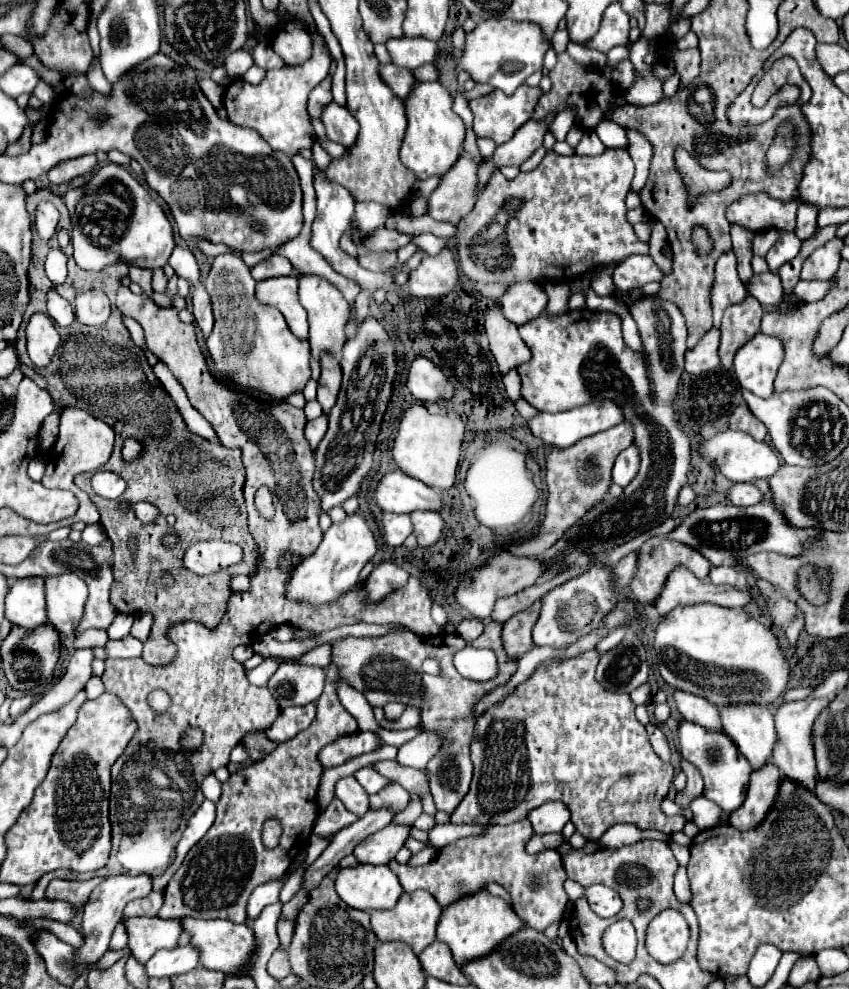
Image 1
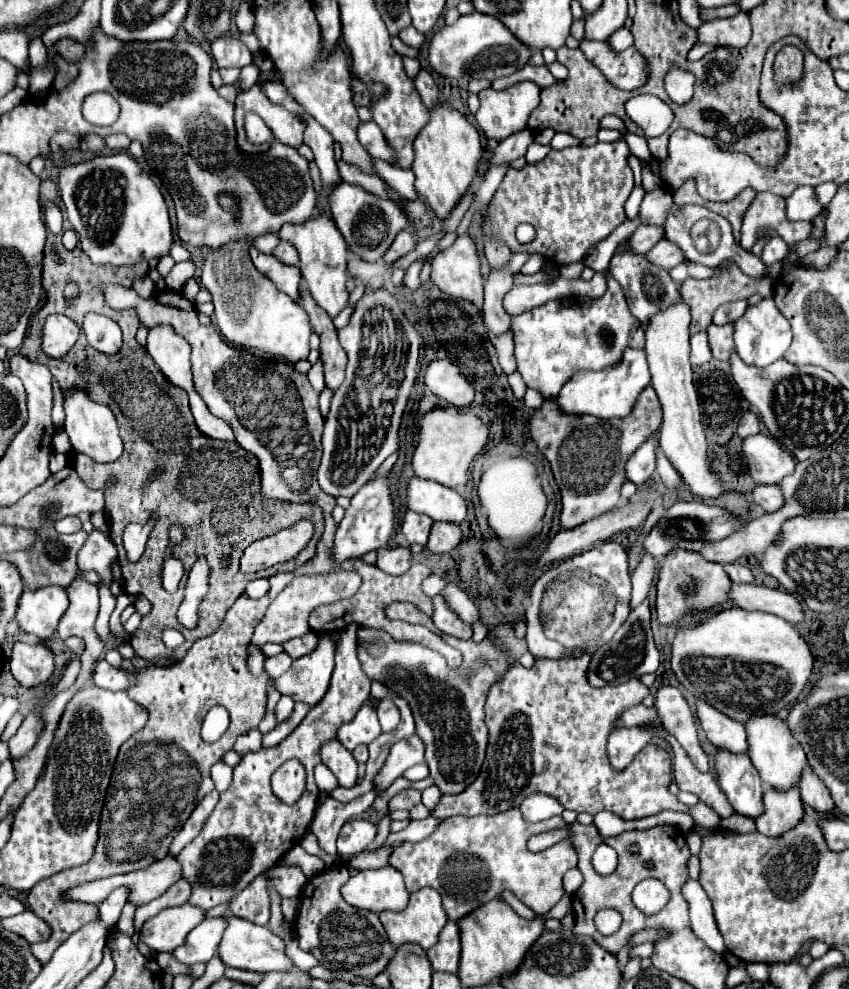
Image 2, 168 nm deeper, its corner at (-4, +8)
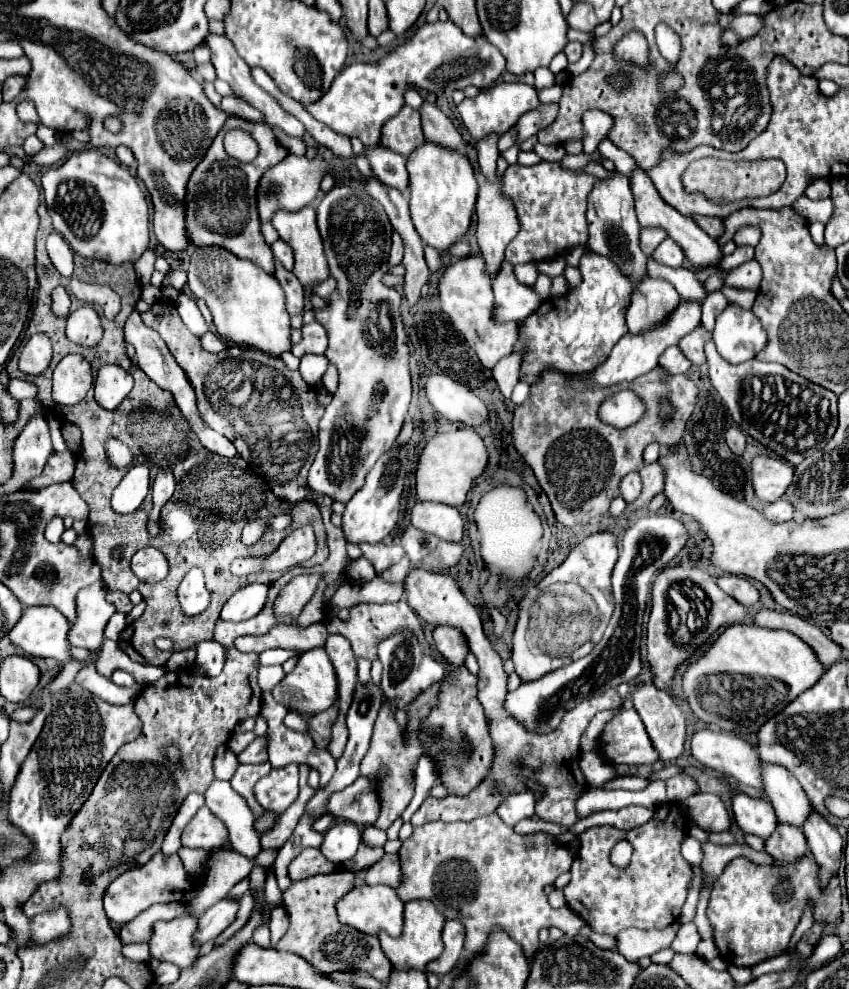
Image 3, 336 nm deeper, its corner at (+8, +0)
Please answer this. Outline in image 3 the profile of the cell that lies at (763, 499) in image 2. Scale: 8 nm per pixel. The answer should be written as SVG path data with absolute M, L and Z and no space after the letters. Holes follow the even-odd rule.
M782 497L780 501L772 503L770 507L766 507L766 517L772 521L772 523L784 523L784 521L792 521L796 517L796 509L794 505Z

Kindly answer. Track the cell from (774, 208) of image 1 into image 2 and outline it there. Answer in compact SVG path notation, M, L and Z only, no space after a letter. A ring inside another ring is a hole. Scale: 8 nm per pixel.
M800 187L784 201L790 221L810 221L822 211L822 205L816 201L812 187Z

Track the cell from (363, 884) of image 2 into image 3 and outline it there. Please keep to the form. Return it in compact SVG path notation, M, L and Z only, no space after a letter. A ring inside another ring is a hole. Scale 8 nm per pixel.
M360 885L354 887L348 895L344 895L338 903L338 917L342 925L354 927L360 933L368 935L378 935L380 931L386 931L392 937L400 937L402 927L404 927L404 901L396 895L394 889L386 885Z

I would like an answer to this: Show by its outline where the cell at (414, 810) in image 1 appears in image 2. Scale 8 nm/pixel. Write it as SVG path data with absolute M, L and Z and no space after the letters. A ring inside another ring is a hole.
M388 815L378 823L378 837L376 837L376 841L374 841L366 851L374 851L374 849L378 849L378 847L386 841L386 837L388 837L388 833L390 833L390 823L392 823L392 819L390 819Z

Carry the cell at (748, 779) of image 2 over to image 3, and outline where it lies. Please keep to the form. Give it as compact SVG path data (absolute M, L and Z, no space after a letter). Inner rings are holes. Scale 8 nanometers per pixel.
M734 793L734 819L744 833L768 839L776 825L776 813L768 799L752 799L744 793Z

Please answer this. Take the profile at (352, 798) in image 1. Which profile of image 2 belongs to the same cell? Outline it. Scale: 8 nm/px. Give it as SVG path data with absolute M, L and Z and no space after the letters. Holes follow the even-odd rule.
M332 739L330 743L322 745L320 755L322 755L322 763L336 775L336 779L342 787L356 785L356 781L358 781L356 759L338 739Z

